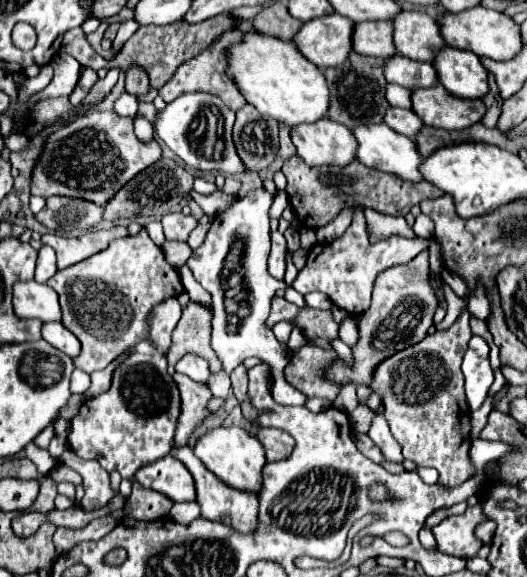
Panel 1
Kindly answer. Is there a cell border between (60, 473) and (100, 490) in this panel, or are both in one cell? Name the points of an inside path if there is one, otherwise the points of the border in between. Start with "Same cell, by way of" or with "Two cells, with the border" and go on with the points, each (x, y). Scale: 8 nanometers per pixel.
Two cells, with the border (59, 460), (81, 475), (80, 483)

